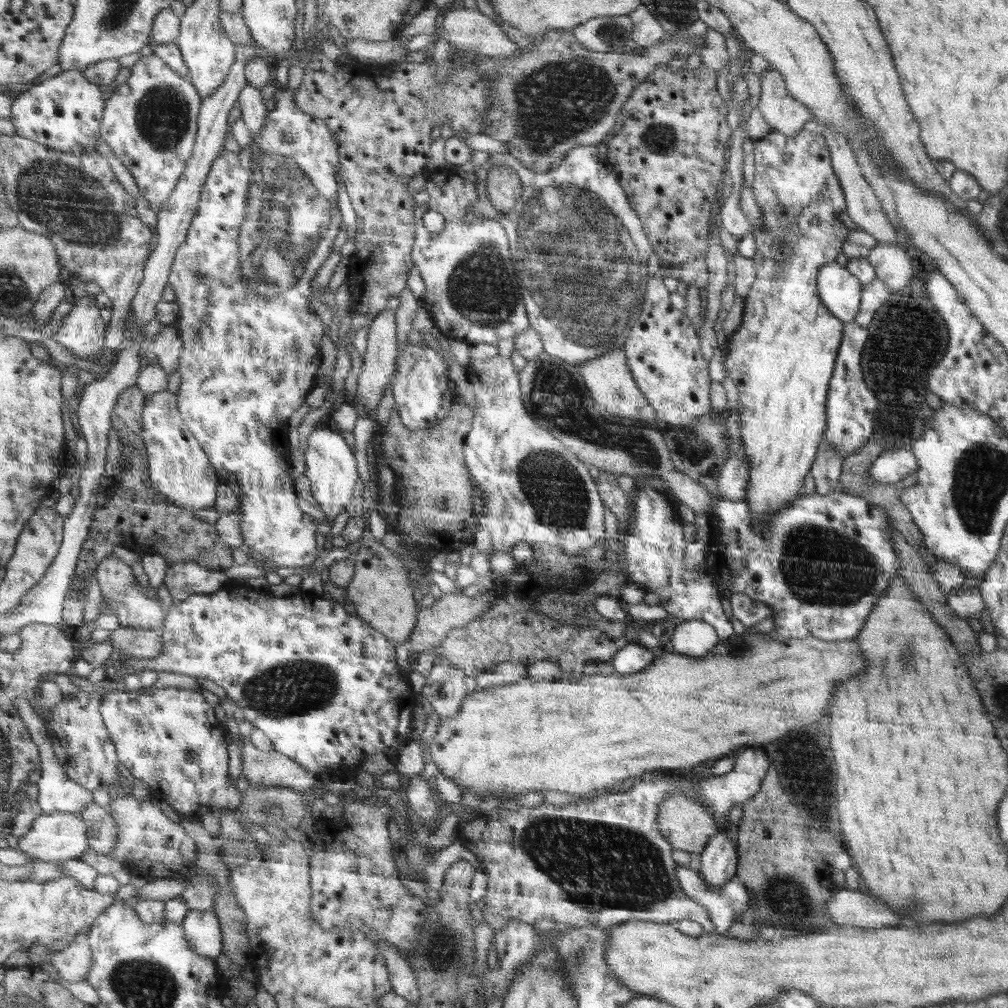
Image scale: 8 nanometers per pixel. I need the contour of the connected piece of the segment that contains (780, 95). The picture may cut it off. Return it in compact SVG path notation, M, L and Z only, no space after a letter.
M769 68L767 72L759 74L759 82L761 96L757 108L761 110L763 120L771 126L771 130L795 138L803 130L803 124L815 118L813 112L789 94L781 72Z

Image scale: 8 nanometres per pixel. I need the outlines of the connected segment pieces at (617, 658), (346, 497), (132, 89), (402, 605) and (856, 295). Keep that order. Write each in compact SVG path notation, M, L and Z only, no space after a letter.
M629 640L627 646L623 646L621 650L617 650L617 654L613 654L609 664L613 666L613 674L627 676L651 666L655 656L657 656L657 650L647 650L639 646L635 640Z
M315 428L309 436L305 464L305 478L311 482L311 498L317 504L317 510L323 514L323 518L327 518L327 522L331 524L337 516L345 514L345 508L349 504L355 502L353 490L357 486L357 478L361 476L357 454L349 448L349 444L339 432Z
M159 56L139 58L131 68L129 80L117 86L107 100L101 136L133 172L141 196L151 202L151 208L157 214L165 210L193 160L201 130L201 108L203 100L197 86Z
M363 536L355 560L357 574L351 586L347 588L347 598L355 604L357 614L371 626L381 630L389 638L389 642L393 642L395 648L403 646L413 636L413 630L417 628L421 614L415 602L415 588L409 580L407 566L403 566L399 554L381 546L381 540L375 540L373 536Z
M829 264L817 272L817 298L827 312L837 316L843 324L853 322L859 312L863 288L849 270L839 264Z

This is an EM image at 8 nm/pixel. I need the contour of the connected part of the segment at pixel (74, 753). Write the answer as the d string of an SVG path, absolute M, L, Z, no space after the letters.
M81 692L73 700L63 700L55 708L53 722L47 724L51 736L55 738L53 740L55 752L61 760L61 764L65 766L67 774L91 792L99 786L109 790L117 782L117 778L121 776L117 772L117 764L121 762L119 754L117 754L117 744L111 740L111 734L101 718L101 710L99 710L101 698L103 698L103 694Z

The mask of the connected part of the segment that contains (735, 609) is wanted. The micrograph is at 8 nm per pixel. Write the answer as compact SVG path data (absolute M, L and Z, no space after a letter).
M733 592L729 600L731 600L731 604L729 604L731 616L737 618L745 628L751 628L751 626L775 616L775 610L771 610L767 604L761 604L757 600L749 598L743 592Z

